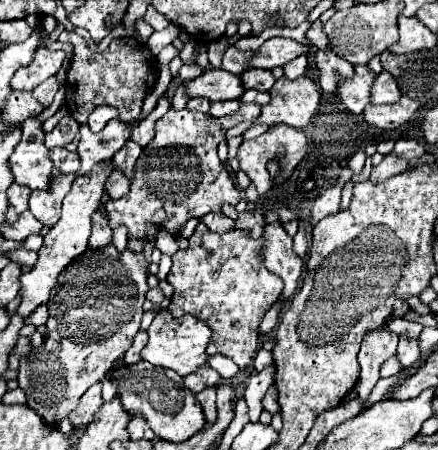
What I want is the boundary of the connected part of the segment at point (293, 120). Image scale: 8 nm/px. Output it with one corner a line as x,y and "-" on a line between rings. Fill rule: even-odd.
300,76
296,80
280,78
276,80
276,88
270,90
270,102
262,106
262,114
254,124
288,124
294,128
304,128
314,116
320,104
320,90
314,80
308,76

